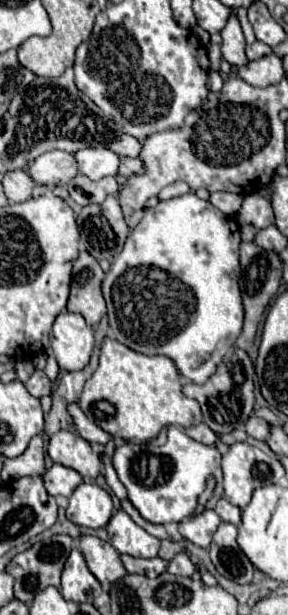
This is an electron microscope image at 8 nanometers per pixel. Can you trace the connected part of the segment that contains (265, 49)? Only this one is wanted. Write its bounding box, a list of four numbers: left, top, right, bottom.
[246,41,272,61]

